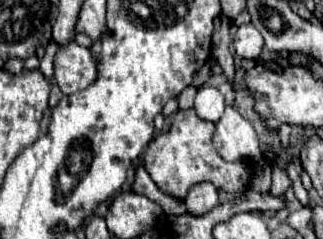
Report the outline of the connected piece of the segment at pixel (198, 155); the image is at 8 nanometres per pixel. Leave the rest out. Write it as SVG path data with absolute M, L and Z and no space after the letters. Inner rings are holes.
M186 109L174 115L172 125L166 133L160 133L150 141L144 153L144 165L152 181L166 195L184 201L188 191L196 183L204 183L204 181L212 183L218 191L246 191L250 187L250 179L256 173L254 163L250 159L240 159L234 163L224 161L212 145L214 131L216 131L214 123L202 121L194 109Z

